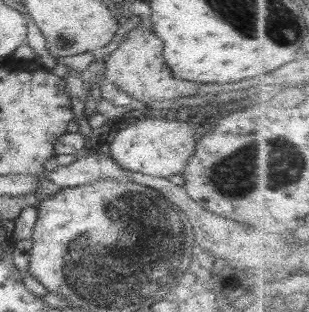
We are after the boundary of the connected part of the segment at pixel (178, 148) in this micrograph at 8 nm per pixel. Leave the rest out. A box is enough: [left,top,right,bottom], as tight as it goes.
[109,118,197,177]

